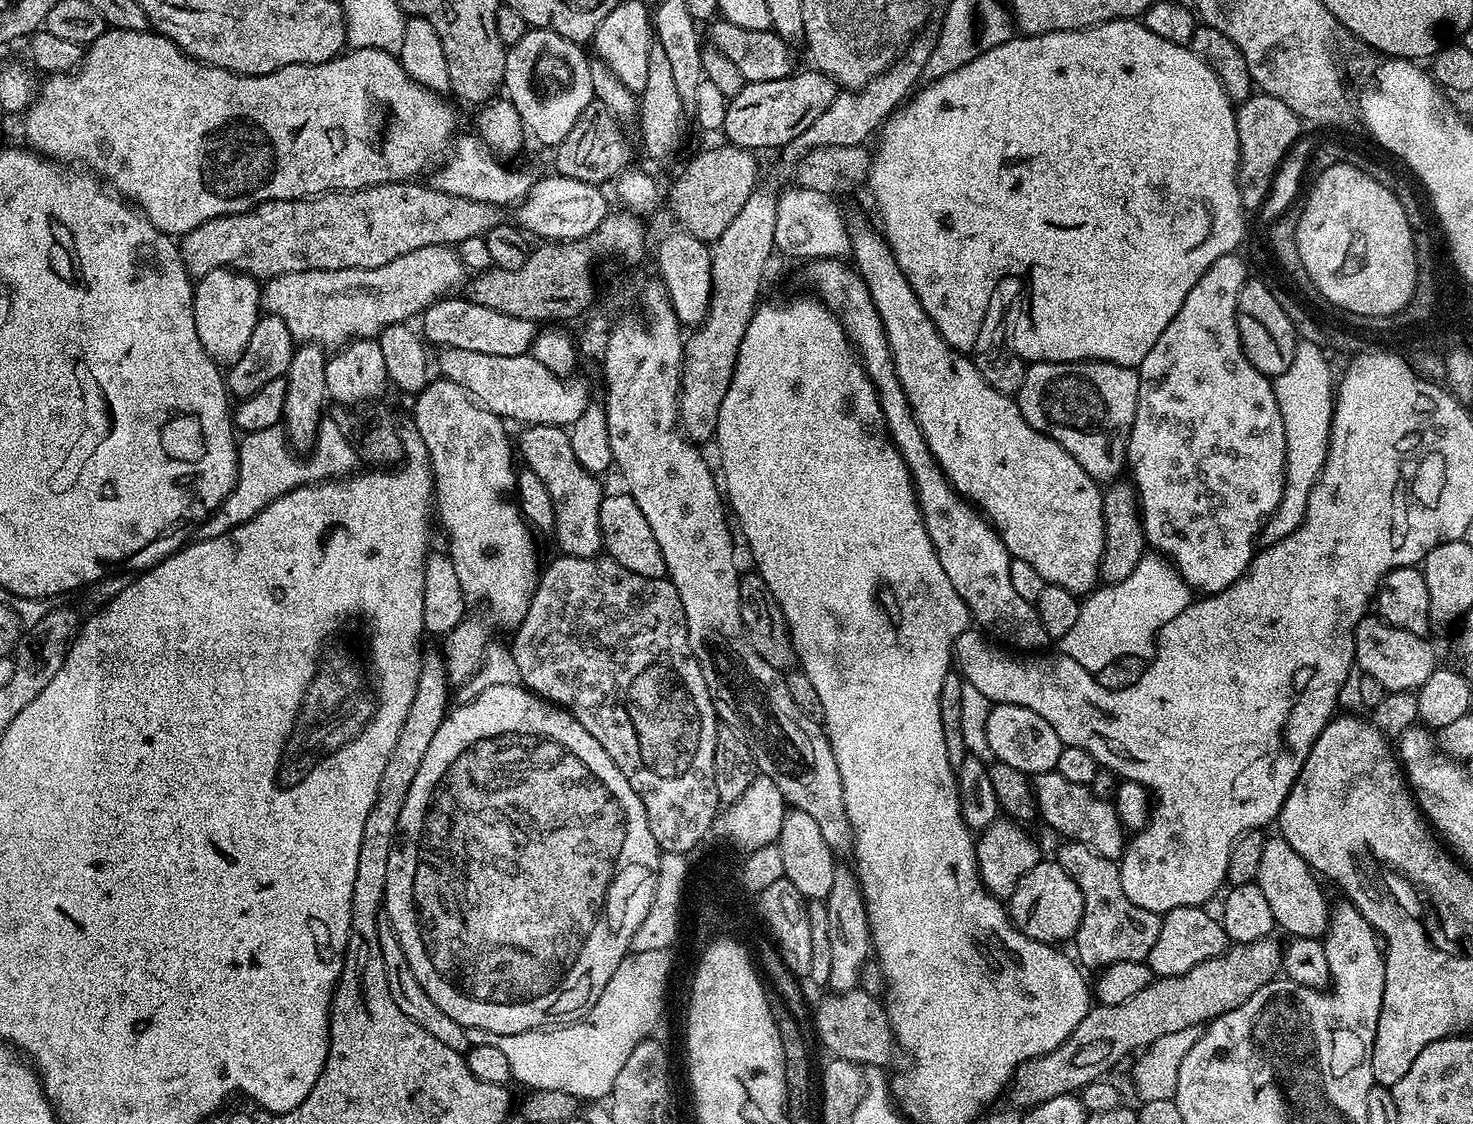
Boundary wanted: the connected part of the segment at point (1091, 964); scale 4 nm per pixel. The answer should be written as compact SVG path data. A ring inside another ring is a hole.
M1064 842L1058 862L1062 870L1072 876L1078 890L1082 890L1082 922L1078 922L1074 937L1075 959L1085 969L1095 970L1103 970L1114 962L1147 961L1150 949L1158 938L1160 916L1150 910L1142 910L1142 906L1134 906L1134 902L1126 898L1119 863L1102 858L1102 854L1090 850L1090 846L1075 842Z

